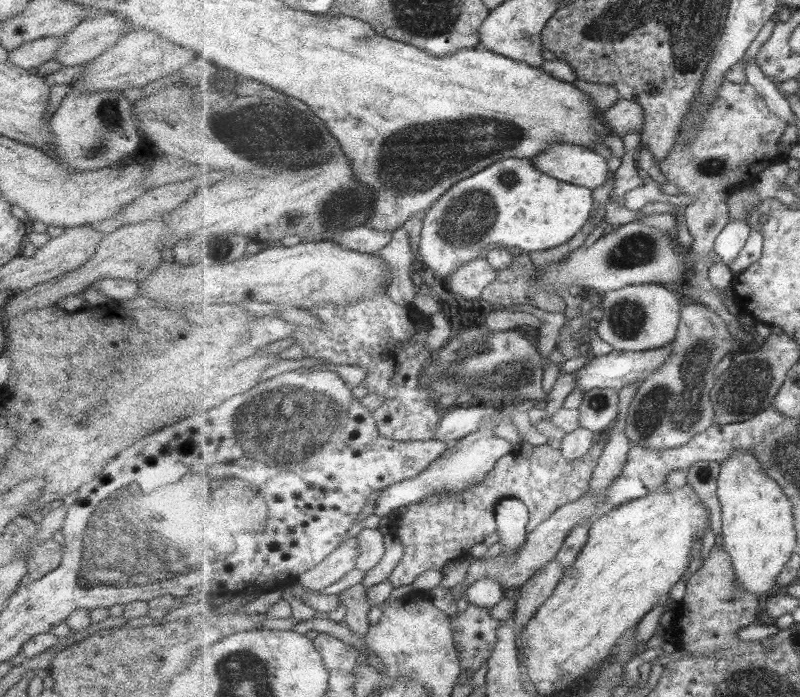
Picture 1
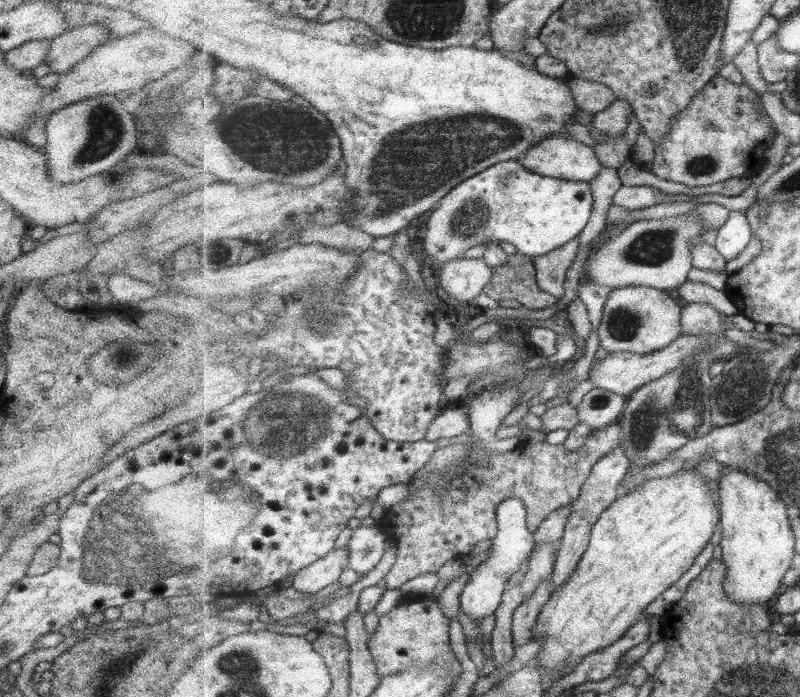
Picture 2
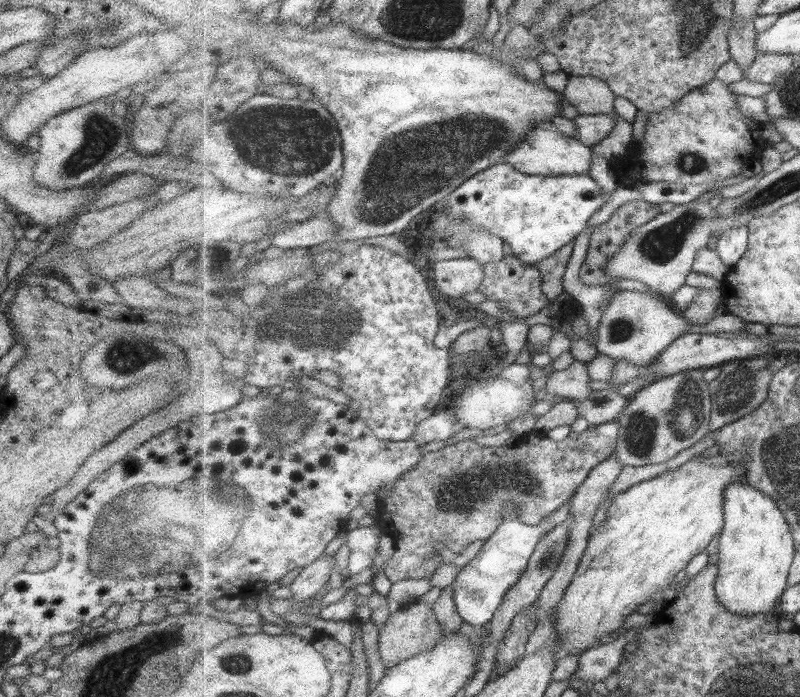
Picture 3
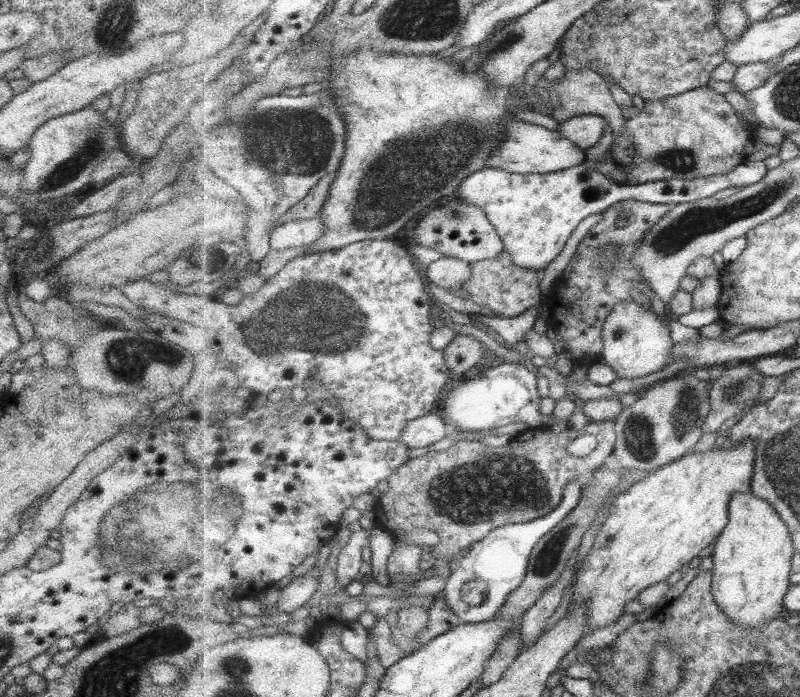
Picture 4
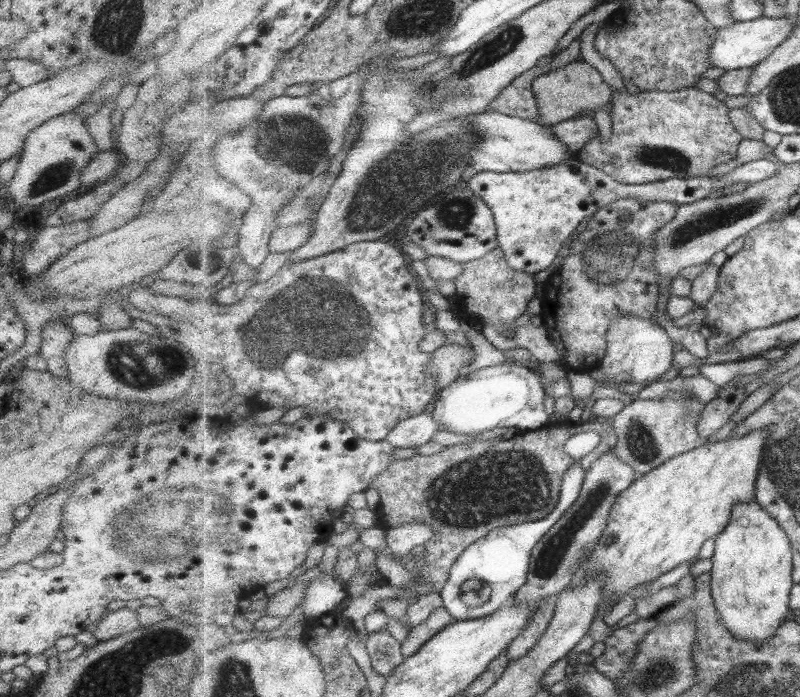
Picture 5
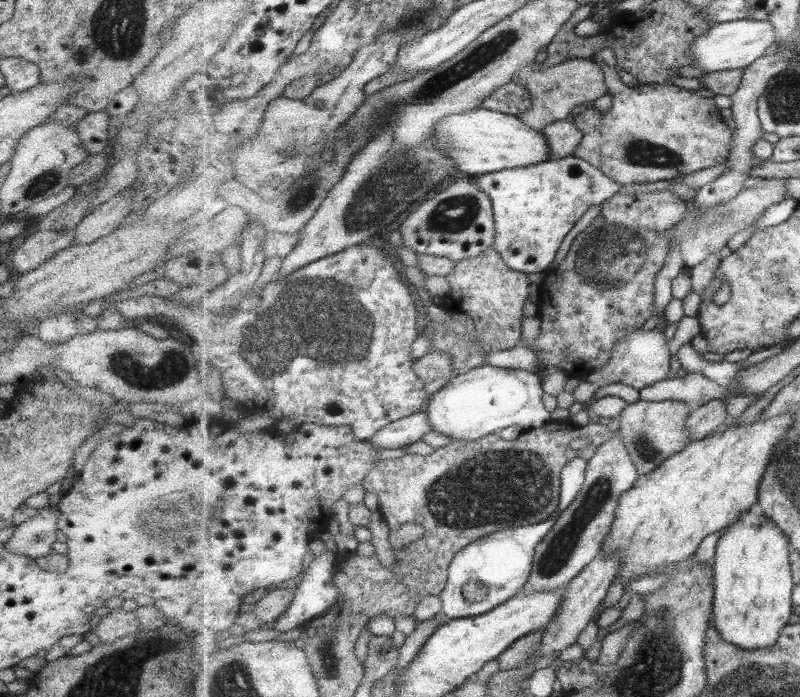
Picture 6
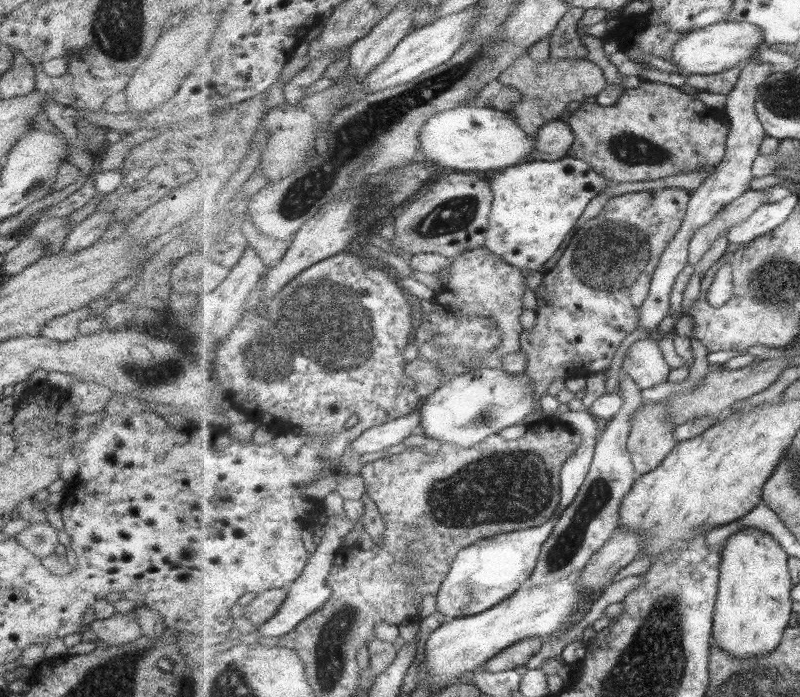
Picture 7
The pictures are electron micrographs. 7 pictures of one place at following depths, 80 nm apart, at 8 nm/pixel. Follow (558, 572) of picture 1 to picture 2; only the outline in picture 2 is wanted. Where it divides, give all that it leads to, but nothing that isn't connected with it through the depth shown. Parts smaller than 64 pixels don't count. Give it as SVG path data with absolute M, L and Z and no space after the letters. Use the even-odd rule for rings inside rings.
M551 578L549 580L543 580L537 590L533 593L531 598L527 598L517 610L515 610L513 620L513 640L515 640L515 648L519 648L528 642L533 642L534 636L533 630L543 608L547 605L547 602L552 598L553 582Z

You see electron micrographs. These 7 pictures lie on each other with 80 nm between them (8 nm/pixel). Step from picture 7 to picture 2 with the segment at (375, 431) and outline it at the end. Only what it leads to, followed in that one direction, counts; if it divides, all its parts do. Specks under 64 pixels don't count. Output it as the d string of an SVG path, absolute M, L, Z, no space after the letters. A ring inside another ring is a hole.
M459 406L441 413L429 427L425 439L434 441L441 438L455 438L470 432L471 428L468 412Z

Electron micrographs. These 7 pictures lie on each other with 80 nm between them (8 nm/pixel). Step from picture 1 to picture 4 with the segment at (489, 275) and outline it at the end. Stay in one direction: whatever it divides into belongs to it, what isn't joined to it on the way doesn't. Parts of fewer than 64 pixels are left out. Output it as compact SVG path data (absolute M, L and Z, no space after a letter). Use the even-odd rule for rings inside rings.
M441 257L430 263L425 277L441 288L457 290L473 278L472 263L455 257Z

